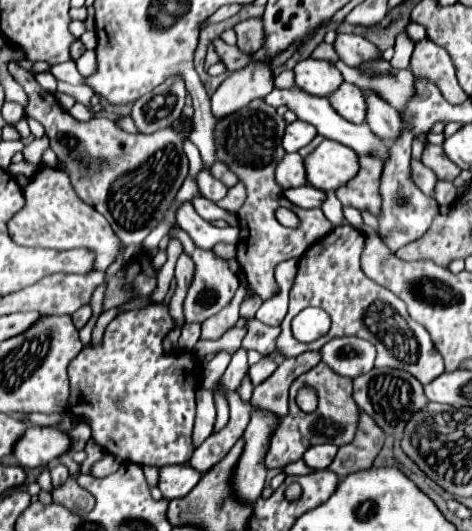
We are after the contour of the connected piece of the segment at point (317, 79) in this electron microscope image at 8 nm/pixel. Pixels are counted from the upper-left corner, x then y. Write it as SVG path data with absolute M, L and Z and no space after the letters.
M304 59L294 67L296 73L296 87L308 91L310 95L326 97L336 89L344 79L340 71L330 61L320 59Z

